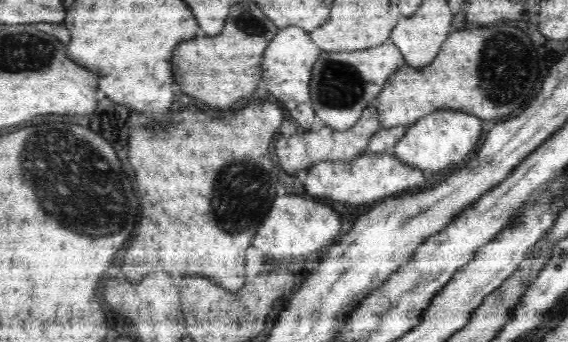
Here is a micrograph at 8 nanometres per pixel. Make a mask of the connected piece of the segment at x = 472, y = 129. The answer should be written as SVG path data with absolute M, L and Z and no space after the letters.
M435 109L427 117L419 117L414 126L406 129L404 136L394 145L393 152L399 160L423 171L441 171L465 161L479 143L482 119L459 109Z

